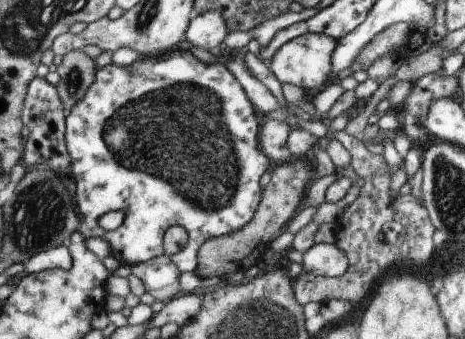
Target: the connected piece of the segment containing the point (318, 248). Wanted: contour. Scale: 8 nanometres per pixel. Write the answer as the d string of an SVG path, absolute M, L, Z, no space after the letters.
M322 243L312 247L304 256L307 273L324 277L344 277L350 271L350 257L338 244Z

